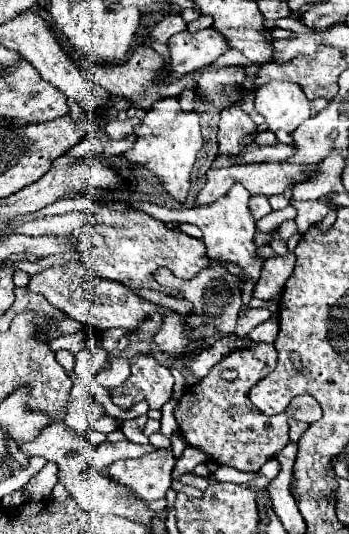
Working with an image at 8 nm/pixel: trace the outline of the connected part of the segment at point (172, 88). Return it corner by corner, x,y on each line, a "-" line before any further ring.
139,45
135,47
135,51
131,53
129,61
119,65
119,67
107,67
107,65
99,65
99,67
85,67
85,73
89,75
89,79
97,85
101,85
107,93
115,95
115,97
125,97
129,101
133,101
139,109
149,111
151,105
159,99
167,99
167,97
179,97
179,93
183,89
195,88
195,80
191,74
184,75
180,79
171,79
165,75
163,69
163,59
149,47
149,45

